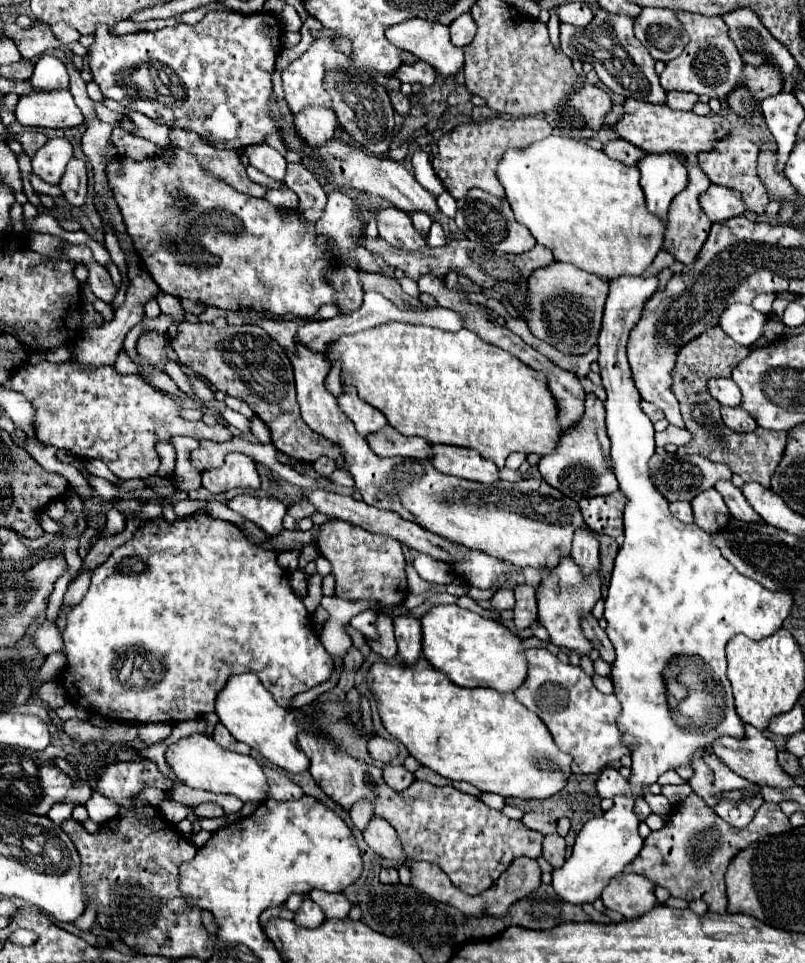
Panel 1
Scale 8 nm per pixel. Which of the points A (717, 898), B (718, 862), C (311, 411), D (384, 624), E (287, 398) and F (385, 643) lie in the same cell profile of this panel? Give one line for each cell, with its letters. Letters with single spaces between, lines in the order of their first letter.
A B
C
D F
E

